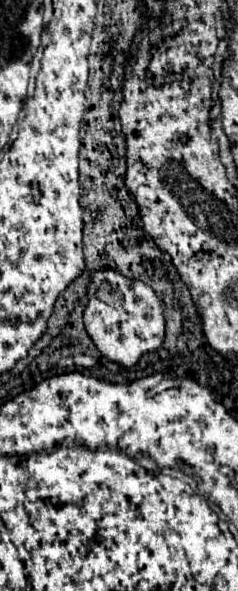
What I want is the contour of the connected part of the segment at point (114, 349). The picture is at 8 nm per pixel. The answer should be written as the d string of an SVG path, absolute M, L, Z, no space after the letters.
M115 270L93 272L88 303L83 313L85 329L97 350L111 362L125 368L135 366L143 354L157 352L165 340L163 304L141 280L129 280Z

